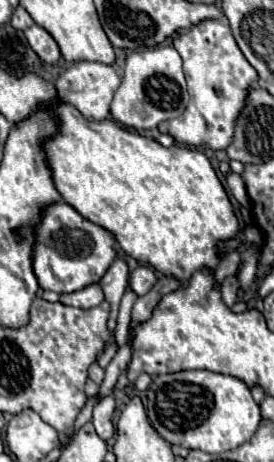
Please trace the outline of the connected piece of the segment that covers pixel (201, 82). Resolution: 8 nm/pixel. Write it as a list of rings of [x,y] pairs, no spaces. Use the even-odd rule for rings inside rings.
[[[218,19],[200,21],[192,29],[178,33],[174,37],[174,49],[184,61],[190,105],[182,113],[182,119],[176,117],[160,123],[160,133],[172,135],[174,141],[182,145],[226,151],[226,147],[232,143],[236,121],[246,105],[248,91],[258,83],[256,69],[244,59],[240,47],[236,47],[228,23]]]

